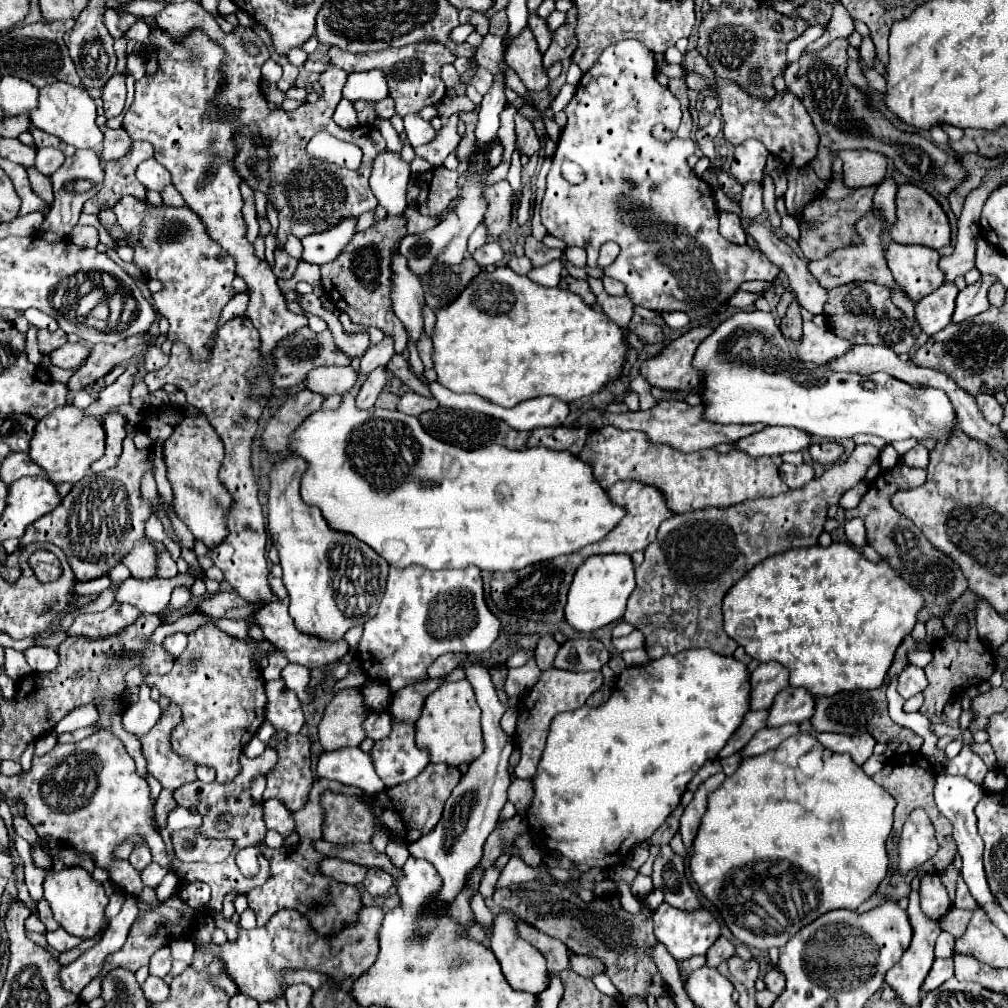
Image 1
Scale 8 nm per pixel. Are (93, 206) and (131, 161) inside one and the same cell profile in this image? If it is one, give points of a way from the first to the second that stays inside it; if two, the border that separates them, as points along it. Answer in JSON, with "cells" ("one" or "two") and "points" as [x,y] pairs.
{"cells":"one","points":[[111,177],[123,162]]}

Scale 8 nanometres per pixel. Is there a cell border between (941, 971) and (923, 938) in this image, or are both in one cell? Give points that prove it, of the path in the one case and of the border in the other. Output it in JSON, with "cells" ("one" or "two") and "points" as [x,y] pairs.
{"cells":"two","points":[[923,994],[921,989],[923,981],[925,981],[925,977],[929,974],[936,959]]}

